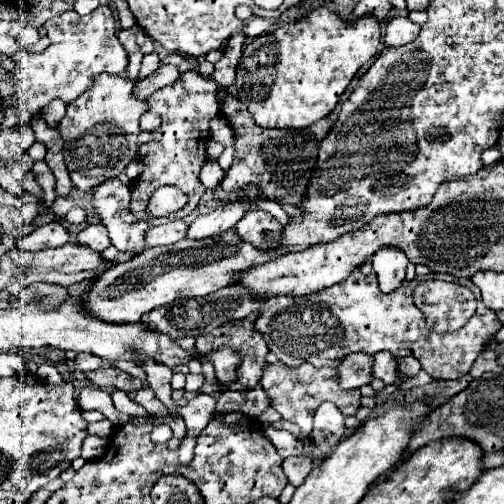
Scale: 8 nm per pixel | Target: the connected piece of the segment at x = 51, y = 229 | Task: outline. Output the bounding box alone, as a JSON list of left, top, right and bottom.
[18,221,70,251]

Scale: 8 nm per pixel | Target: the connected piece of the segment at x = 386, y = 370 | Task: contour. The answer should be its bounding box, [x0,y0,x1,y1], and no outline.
[374,351,398,385]

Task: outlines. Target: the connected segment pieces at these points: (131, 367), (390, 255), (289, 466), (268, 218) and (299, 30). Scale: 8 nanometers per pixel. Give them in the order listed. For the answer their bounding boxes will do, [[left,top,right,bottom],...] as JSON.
[[114,360,147,386],[372,247,408,293],[284,455,312,487],[236,211,282,247],[236,7,382,129]]

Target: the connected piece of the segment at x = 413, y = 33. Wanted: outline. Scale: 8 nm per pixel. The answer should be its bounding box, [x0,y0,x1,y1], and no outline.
[384,17,420,47]

